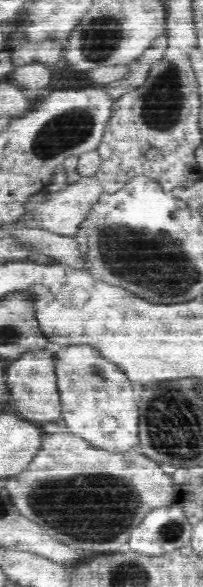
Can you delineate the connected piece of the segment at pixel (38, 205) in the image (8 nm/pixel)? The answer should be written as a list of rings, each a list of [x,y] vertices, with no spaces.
[[[94,175],[88,177],[82,177],[72,184],[66,183],[62,189],[58,191],[50,191],[47,187],[28,195],[24,199],[24,214],[25,219],[34,220],[34,225],[51,231],[52,233],[72,238],[72,235],[76,233],[78,225],[82,223],[82,219],[86,217],[86,213],[90,211],[90,207],[98,201],[98,197],[102,195],[103,189],[100,186],[100,182]]]

